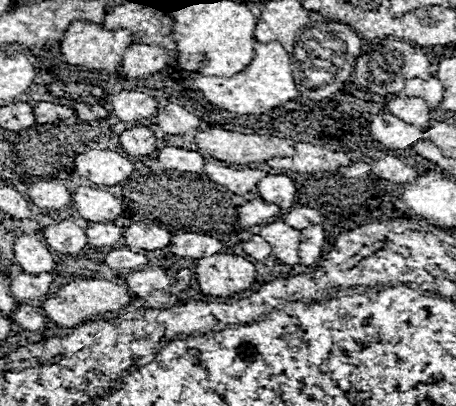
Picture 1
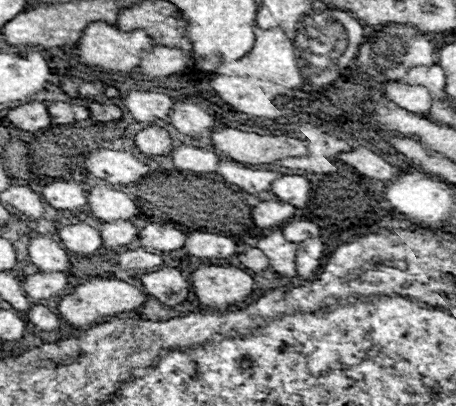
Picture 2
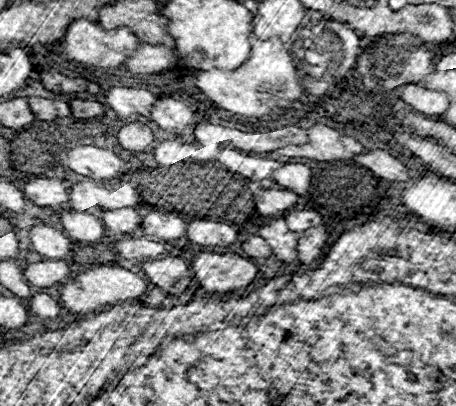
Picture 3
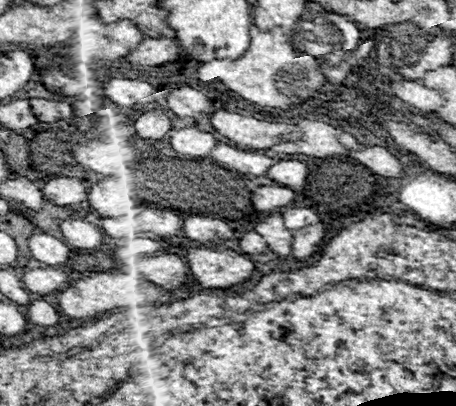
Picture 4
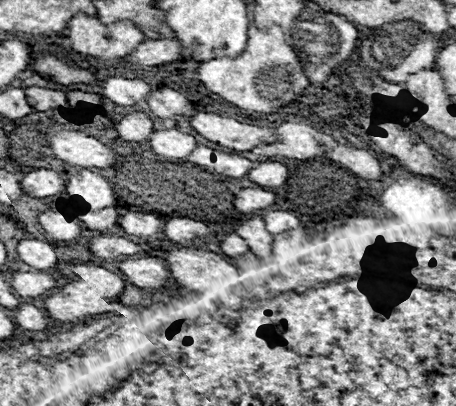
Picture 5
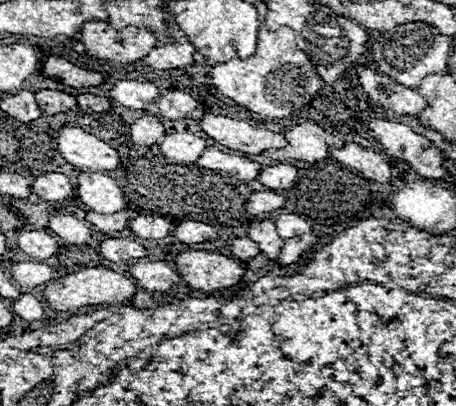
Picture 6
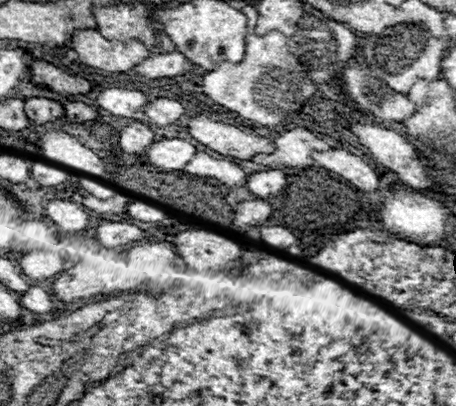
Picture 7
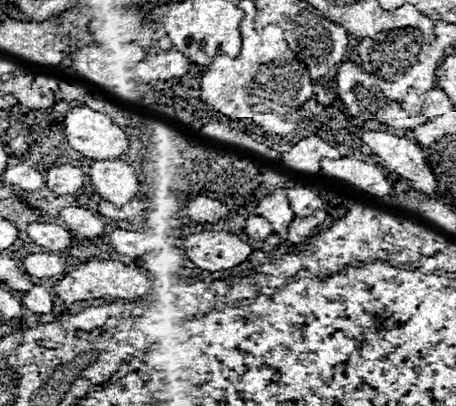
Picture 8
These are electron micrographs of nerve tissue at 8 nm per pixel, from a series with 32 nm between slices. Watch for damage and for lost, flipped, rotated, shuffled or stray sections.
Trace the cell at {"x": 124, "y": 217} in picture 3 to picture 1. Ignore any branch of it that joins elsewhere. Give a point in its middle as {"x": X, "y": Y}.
{"x": 101, "y": 235}

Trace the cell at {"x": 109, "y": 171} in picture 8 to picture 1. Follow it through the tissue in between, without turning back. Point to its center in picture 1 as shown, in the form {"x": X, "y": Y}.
{"x": 95, "y": 206}

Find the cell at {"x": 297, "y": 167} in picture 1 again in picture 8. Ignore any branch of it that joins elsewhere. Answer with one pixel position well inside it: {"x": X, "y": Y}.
{"x": 303, "y": 158}

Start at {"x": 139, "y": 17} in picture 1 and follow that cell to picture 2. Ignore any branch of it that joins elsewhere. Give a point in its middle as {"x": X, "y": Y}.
{"x": 158, "y": 17}

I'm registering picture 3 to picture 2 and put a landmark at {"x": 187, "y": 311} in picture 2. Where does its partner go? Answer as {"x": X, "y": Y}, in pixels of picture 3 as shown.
{"x": 190, "y": 300}

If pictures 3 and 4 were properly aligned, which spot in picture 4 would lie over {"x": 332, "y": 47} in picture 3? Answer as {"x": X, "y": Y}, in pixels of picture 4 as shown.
{"x": 332, "y": 39}

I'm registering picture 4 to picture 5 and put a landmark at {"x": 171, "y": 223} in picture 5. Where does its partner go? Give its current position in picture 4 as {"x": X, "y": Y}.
{"x": 189, "y": 220}

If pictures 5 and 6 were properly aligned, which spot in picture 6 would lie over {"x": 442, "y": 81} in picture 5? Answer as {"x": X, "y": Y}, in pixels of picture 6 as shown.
{"x": 453, "y": 85}

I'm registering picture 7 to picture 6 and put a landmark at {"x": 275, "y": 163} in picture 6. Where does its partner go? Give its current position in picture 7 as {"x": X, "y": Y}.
{"x": 265, "y": 169}

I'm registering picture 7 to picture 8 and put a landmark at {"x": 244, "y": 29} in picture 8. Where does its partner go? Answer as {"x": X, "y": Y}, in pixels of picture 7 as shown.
{"x": 246, "y": 35}

